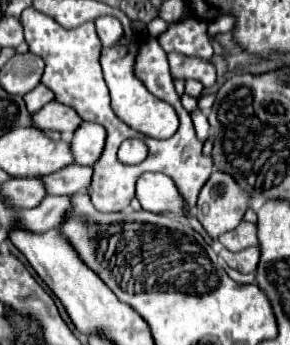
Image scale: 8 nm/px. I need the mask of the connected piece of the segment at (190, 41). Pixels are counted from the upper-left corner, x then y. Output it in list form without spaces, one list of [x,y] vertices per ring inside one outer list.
[[[185,18],[171,24],[163,34],[157,36],[165,52],[181,52],[187,56],[199,56],[211,60],[213,46],[207,36],[207,22],[197,18]]]

